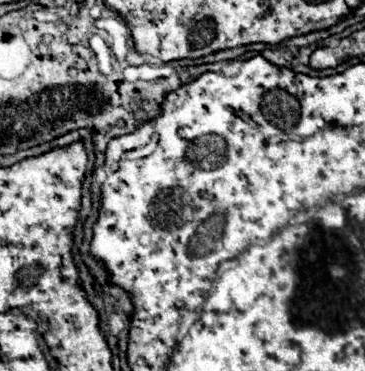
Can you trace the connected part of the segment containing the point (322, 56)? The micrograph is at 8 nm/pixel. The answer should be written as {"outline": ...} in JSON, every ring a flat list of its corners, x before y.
{"outline":[[317,48,313,54,311,54,311,68,315,70,321,70,321,68,331,68,331,48]]}

